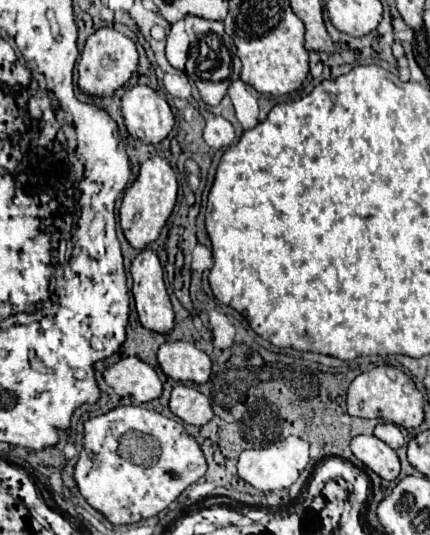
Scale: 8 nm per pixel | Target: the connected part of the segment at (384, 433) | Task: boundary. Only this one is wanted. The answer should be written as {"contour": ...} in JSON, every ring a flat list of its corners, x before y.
{"contour":[[380,422,376,428,374,428,374,436,380,438,382,442,386,442,390,448,398,450,400,446,404,446,404,436,400,432,400,428,392,422]]}

